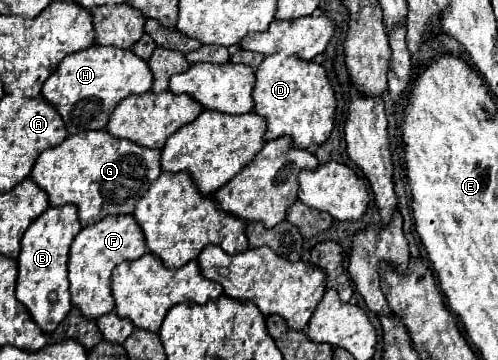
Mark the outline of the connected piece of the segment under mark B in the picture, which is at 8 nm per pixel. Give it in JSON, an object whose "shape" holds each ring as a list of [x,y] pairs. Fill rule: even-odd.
{"shape":[[[50,206],[44,214],[40,214],[32,226],[22,236],[22,250],[18,256],[18,286],[16,296],[32,314],[32,320],[44,330],[52,332],[66,318],[72,308],[70,292],[68,292],[68,252],[70,244],[80,232],[78,222],[78,206]]]}

